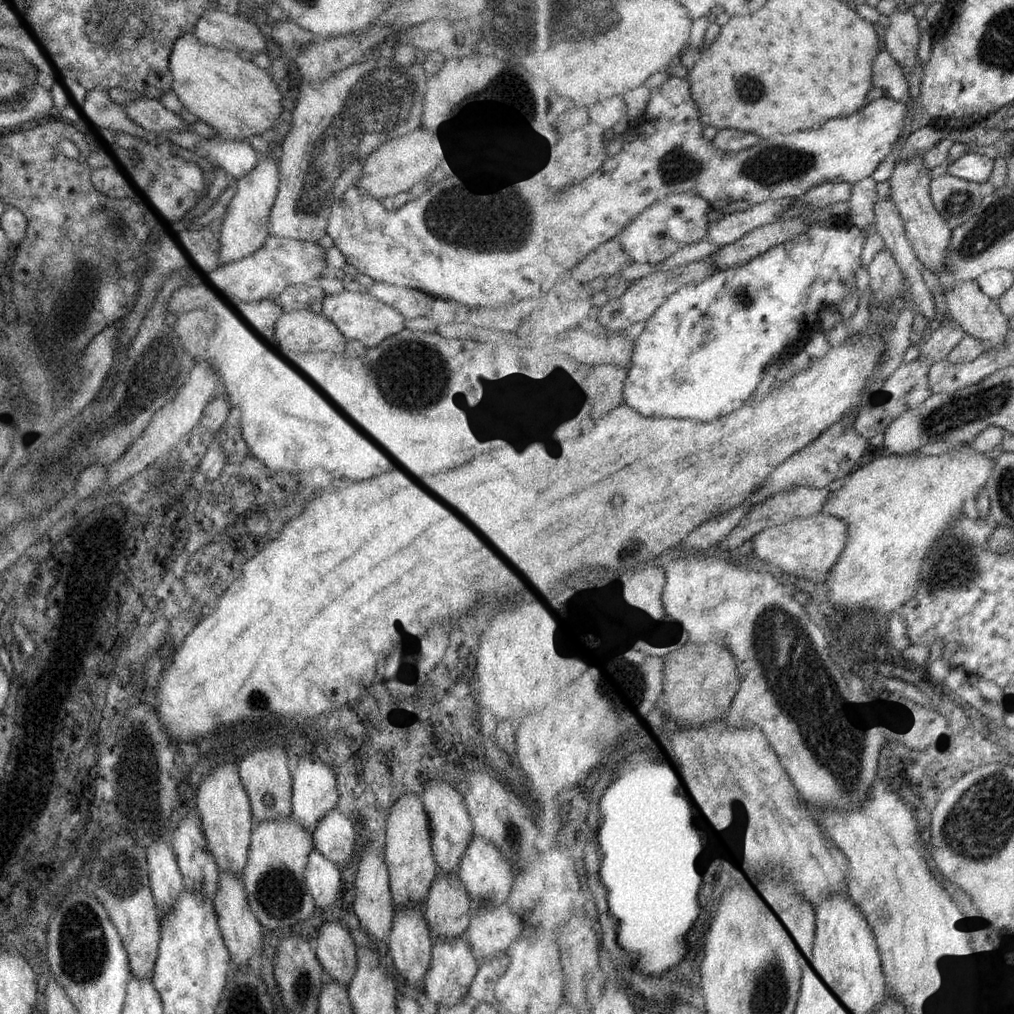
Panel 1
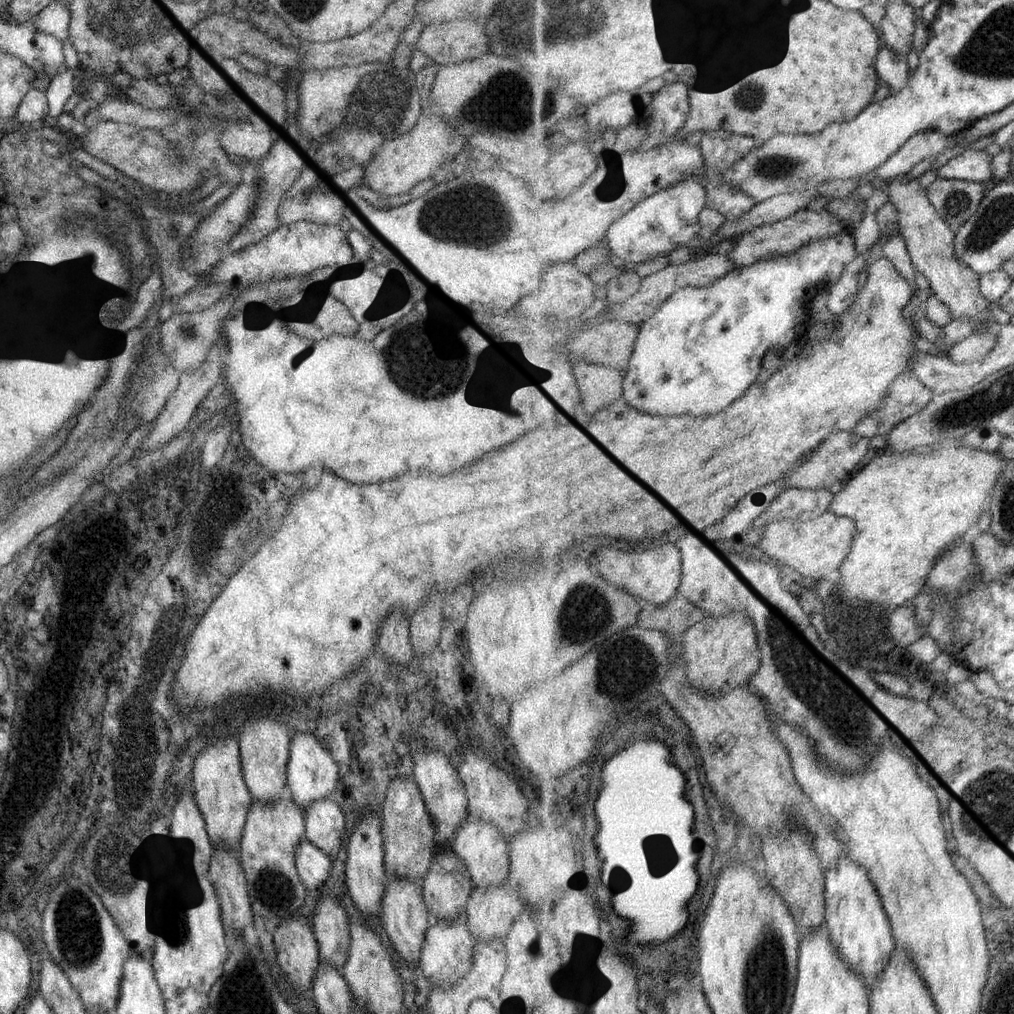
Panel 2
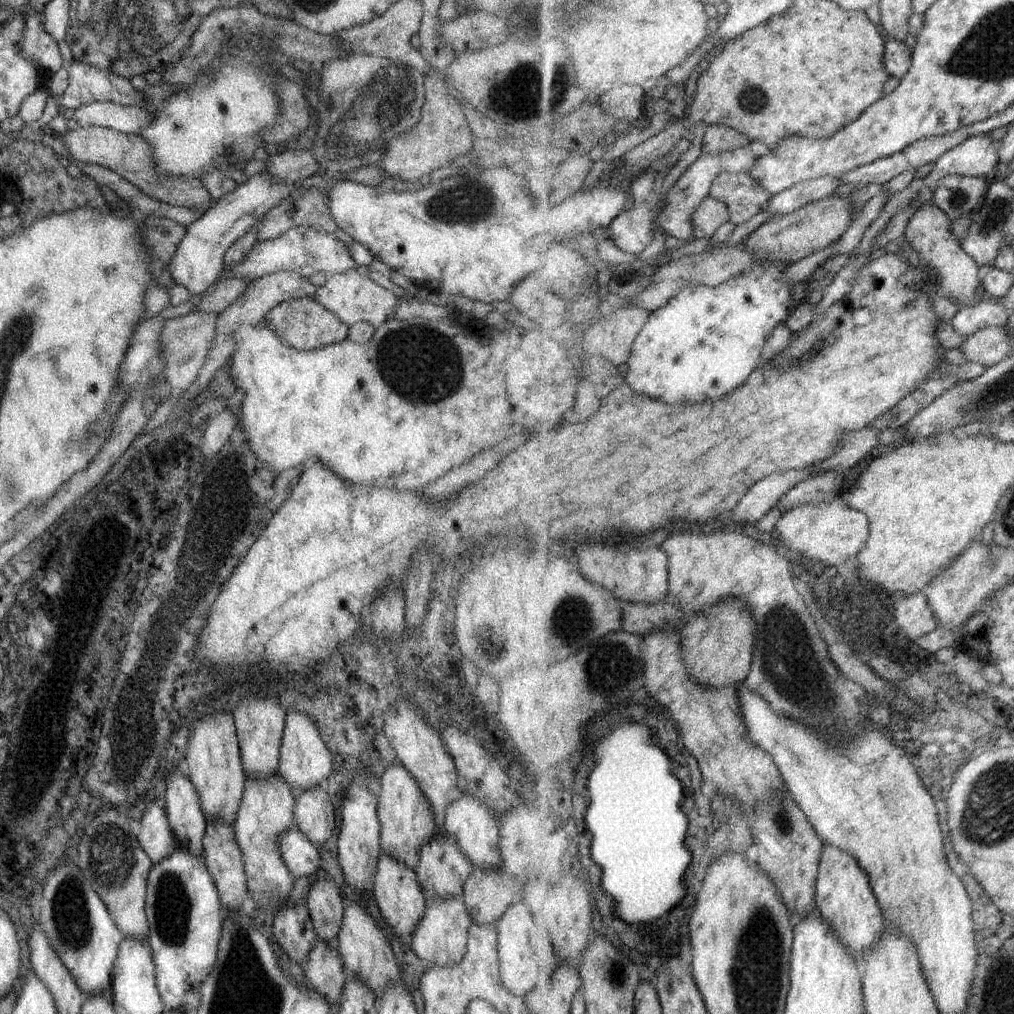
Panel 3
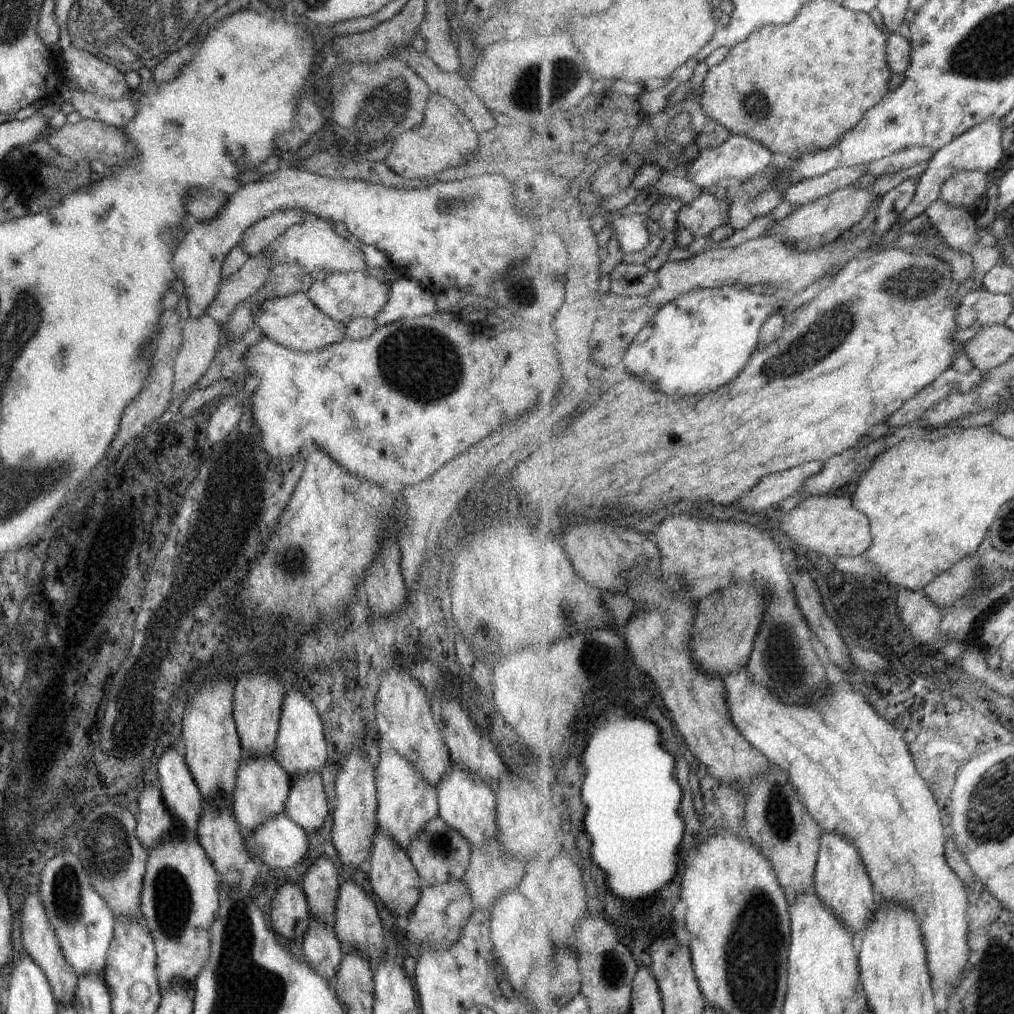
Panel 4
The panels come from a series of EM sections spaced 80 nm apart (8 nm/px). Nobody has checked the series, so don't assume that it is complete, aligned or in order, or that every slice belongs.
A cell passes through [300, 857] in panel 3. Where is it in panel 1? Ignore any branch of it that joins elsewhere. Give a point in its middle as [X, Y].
[324, 880]

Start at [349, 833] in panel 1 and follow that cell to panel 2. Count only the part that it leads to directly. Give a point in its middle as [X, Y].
[324, 824]

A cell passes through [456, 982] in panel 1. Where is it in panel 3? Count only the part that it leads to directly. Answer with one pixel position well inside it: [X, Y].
[439, 940]

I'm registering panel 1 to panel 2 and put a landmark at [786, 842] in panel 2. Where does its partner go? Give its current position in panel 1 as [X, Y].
[773, 854]

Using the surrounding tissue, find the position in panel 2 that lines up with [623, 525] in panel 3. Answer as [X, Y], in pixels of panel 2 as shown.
[631, 517]

